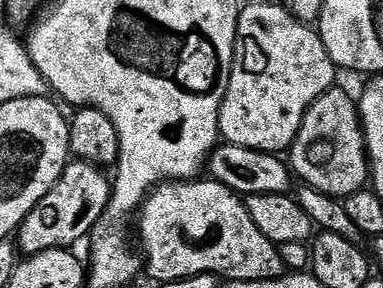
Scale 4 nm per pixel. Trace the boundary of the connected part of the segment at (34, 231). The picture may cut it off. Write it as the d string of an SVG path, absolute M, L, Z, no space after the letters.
M67 162L54 188L36 204L32 213L28 213L28 217L18 226L17 250L23 256L29 257L45 251L73 248L73 243L78 243L81 239L83 242L110 204L112 179L106 174L105 170L99 169L93 163Z

